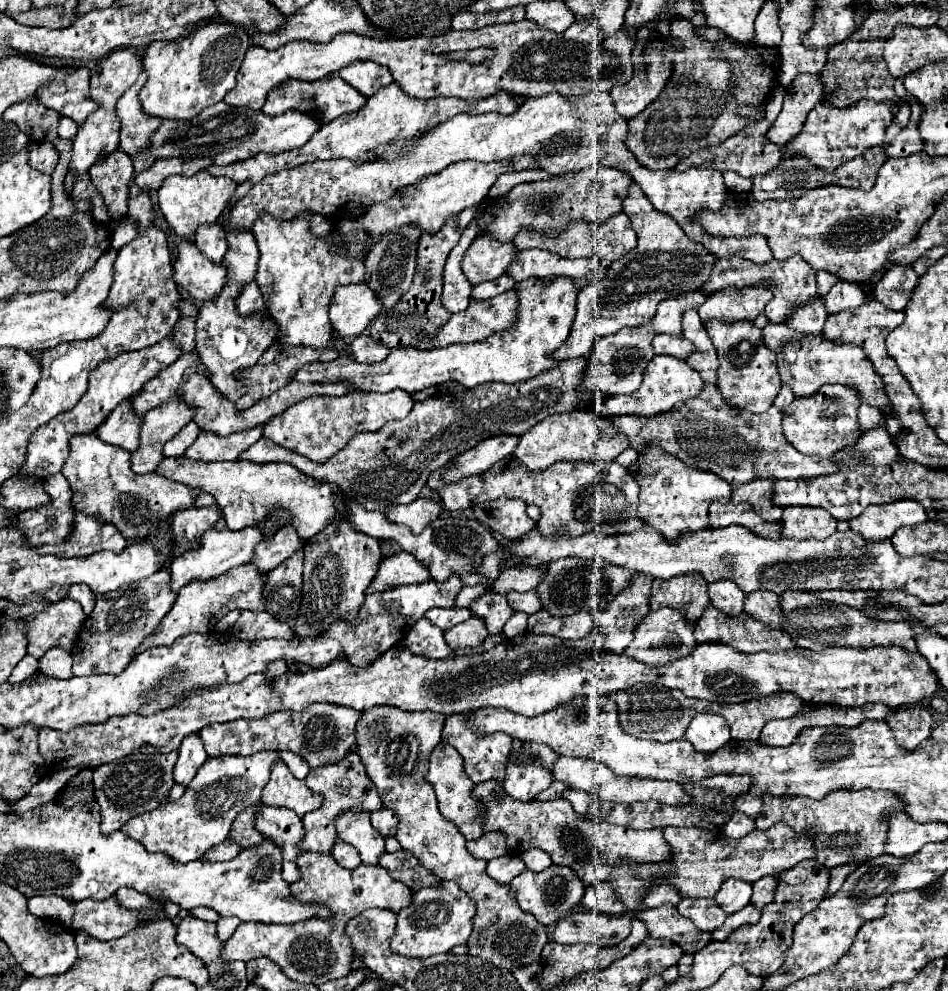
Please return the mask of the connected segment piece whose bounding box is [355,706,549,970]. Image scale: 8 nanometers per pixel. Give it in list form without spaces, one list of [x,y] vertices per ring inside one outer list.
[[[373,706],[365,712],[361,712],[361,720],[355,724],[355,738],[357,738],[357,754],[361,756],[361,762],[365,766],[365,772],[373,780],[383,806],[393,810],[399,818],[397,824],[397,840],[401,848],[411,852],[437,880],[453,880],[461,886],[461,890],[475,902],[477,912],[473,918],[473,932],[467,940],[467,950],[471,956],[477,956],[481,960],[487,960],[503,970],[515,970],[517,966],[527,966],[539,960],[541,948],[545,946],[547,938],[547,928],[541,926],[531,914],[525,914],[517,902],[513,902],[513,894],[509,886],[499,886],[493,882],[487,872],[485,860],[475,860],[469,850],[465,848],[465,838],[457,830],[453,822],[441,816],[435,800],[433,786],[425,780],[425,774],[429,770],[429,756],[433,748],[441,742],[441,730],[443,730],[445,716],[443,714],[433,714],[433,712],[405,712],[395,706]]]

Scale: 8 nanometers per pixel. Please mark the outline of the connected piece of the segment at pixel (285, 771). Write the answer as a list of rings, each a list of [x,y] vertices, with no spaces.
[[[277,760],[271,766],[271,780],[263,788],[261,802],[275,808],[289,808],[297,816],[305,816],[323,804],[323,796],[295,778],[283,760]]]

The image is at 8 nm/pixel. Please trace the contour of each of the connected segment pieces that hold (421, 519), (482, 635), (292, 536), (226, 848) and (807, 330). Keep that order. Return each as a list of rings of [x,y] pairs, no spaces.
[[[431,496],[417,498],[411,504],[399,504],[399,506],[389,506],[385,510],[385,518],[395,524],[409,526],[413,534],[421,534],[433,520],[439,516],[439,502]]]
[[[471,616],[467,622],[461,622],[453,626],[451,630],[445,630],[445,640],[453,650],[459,648],[475,648],[489,636],[489,630],[485,622],[477,616]]]
[[[285,526],[285,530],[279,530],[275,534],[275,538],[269,546],[265,546],[265,542],[259,542],[255,546],[255,552],[253,552],[253,558],[249,560],[249,564],[255,564],[257,570],[267,572],[273,566],[281,564],[285,558],[289,558],[289,554],[293,554],[301,546],[303,546],[303,540],[297,536],[297,532],[289,530],[289,526]]]
[[[227,838],[225,842],[209,848],[209,850],[201,856],[201,860],[203,860],[203,862],[223,862],[223,860],[235,858],[239,852],[241,852],[241,846],[237,846],[237,842],[233,842],[231,838]]]
[[[817,296],[811,302],[793,308],[793,312],[789,314],[789,320],[785,320],[785,324],[801,334],[819,334],[823,330],[823,324],[827,320],[827,308],[823,304],[823,300]]]

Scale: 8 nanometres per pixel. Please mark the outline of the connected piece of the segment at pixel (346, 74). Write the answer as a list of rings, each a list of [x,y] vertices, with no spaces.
[[[355,60],[349,66],[343,66],[341,70],[325,76],[325,78],[343,78],[347,84],[351,84],[353,88],[357,88],[361,94],[365,94],[367,98],[373,96],[381,86],[387,86],[389,82],[393,82],[391,70],[373,62],[373,60]]]

